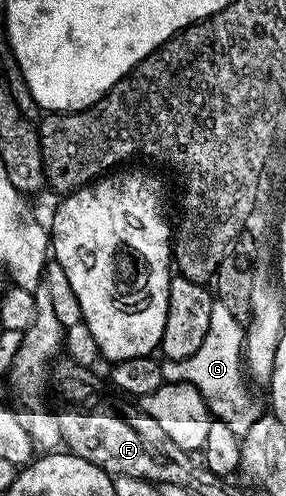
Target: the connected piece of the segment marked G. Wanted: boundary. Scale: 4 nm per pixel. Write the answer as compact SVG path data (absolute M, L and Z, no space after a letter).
M213 303L210 310L210 330L206 330L206 339L194 354L184 362L186 368L185 383L193 384L202 394L208 411L213 417L230 426L236 435L243 437L250 426L262 414L262 408L256 405L254 397L248 393L249 381L244 367L244 334L245 325L226 306Z

